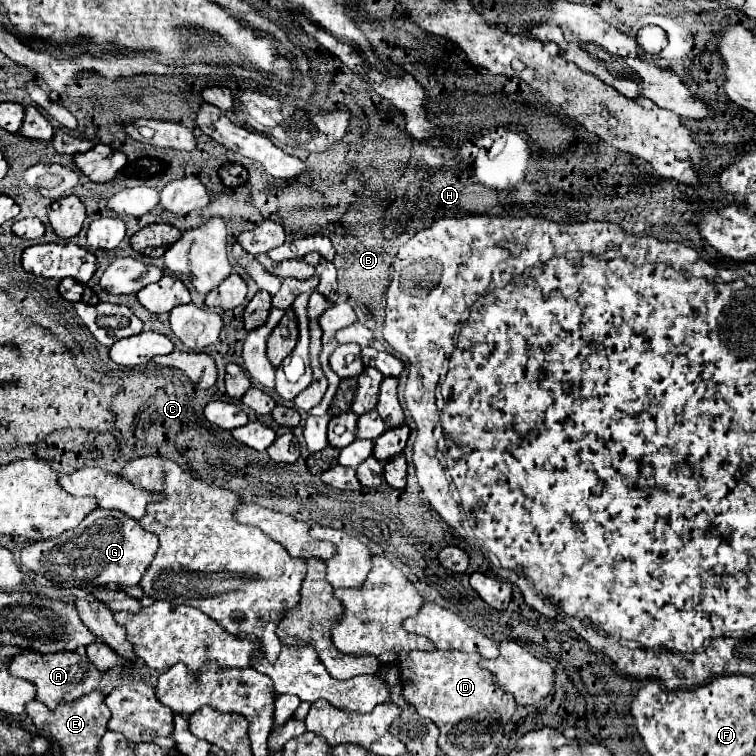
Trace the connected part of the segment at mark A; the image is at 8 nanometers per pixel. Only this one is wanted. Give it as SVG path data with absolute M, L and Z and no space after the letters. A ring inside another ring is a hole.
M23 651L17 657L13 657L9 671L17 677L33 681L37 685L37 701L41 701L49 709L55 709L59 703L67 703L85 693L95 691L103 677L103 673L89 661L89 657L85 653L79 655L77 651L61 651L53 655L43 655L37 651Z

